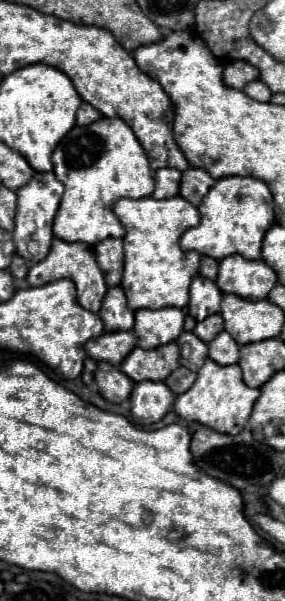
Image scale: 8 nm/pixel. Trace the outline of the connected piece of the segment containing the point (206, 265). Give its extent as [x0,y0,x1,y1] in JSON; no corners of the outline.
[200,256,218,280]

